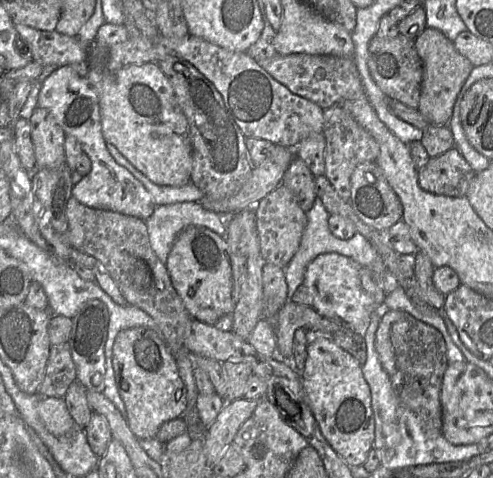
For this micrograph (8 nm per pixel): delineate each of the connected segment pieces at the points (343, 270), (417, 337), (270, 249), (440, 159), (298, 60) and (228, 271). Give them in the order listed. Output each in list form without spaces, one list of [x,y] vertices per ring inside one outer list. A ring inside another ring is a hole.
[[[337,253],[320,254],[307,266],[302,285],[307,287],[313,299],[312,307],[319,315],[364,336],[371,315],[380,304],[363,289],[359,277],[361,267],[351,258]]]
[[[389,310],[379,321],[375,334],[375,348],[399,401],[418,416],[429,438],[440,436],[440,391],[448,366],[446,343],[442,334],[404,311]]]
[[[284,185],[261,199],[254,207],[260,252],[266,263],[285,269],[299,249],[307,224],[307,215],[292,192]]]
[[[453,147],[443,154],[432,157],[418,170],[419,186],[432,194],[464,197],[476,172]]]
[[[289,54],[259,61],[258,64],[293,94],[308,99],[323,110],[343,101],[365,97],[364,87],[353,58],[334,55]]]
[[[189,226],[185,228],[175,239],[165,267],[173,287],[194,320],[220,326],[224,319],[231,317],[240,298],[240,269],[224,237],[205,227]]]

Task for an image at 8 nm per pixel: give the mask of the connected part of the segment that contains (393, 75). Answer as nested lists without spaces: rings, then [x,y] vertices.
[[[401,34],[393,38],[375,35],[368,47],[368,68],[373,80],[388,98],[418,109],[423,80],[423,62],[416,51],[414,40]]]

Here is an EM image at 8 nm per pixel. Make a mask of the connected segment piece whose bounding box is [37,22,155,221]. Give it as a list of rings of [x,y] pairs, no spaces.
[[[105,22],[99,27],[93,43],[90,44],[88,73],[80,76],[69,65],[55,69],[41,84],[37,105],[52,114],[66,135],[78,140],[83,152],[91,161],[90,172],[73,185],[72,196],[90,208],[119,212],[145,221],[155,208],[151,195],[142,183],[119,165],[108,152],[100,118],[100,88],[105,74],[108,73],[106,71],[108,50],[128,38],[128,31],[124,25]]]

